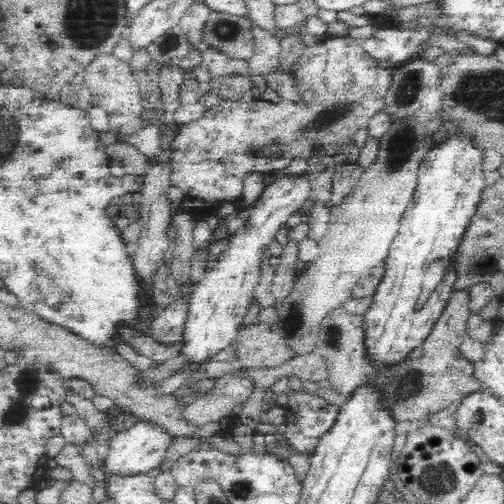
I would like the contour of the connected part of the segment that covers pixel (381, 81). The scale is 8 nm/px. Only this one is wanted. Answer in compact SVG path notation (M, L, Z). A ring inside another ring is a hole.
M349 36L325 37L320 40L319 43L305 47L302 56L290 67L288 73L295 82L295 90L298 94L297 100L288 98L278 103L263 101L261 99L250 100L248 97L243 100L226 100L222 102L222 104L218 104L218 106L206 108L205 113L200 118L179 125L176 136L174 140L172 140L172 144L170 144L170 148L168 148L168 151L170 151L170 186L179 188L184 193L184 197L188 196L199 202L205 200L206 202L210 202L214 207L220 208L223 205L234 204L239 201L243 194L245 179L250 174L260 174L264 176L279 173L280 171L284 171L297 159L302 159L307 162L314 156L316 150L322 150L326 156L332 157L334 154L341 154L345 145L350 142L352 135L358 130L367 129L370 119L376 113L383 110L385 94L392 80L392 67L384 67L376 64L376 60L367 55L362 44Z

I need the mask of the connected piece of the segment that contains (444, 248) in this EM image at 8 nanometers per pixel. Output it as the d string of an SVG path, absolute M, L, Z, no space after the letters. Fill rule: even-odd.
M462 133L454 134L434 146L420 164L418 190L400 220L398 234L384 262L385 275L363 316L364 342L372 361L397 363L416 354L424 340L428 340L436 319L455 292L453 286L458 275L451 258L466 225L476 212L485 187L482 164L483 152L476 149L470 135ZM432 262L444 264L444 276L420 306L418 298L422 294L424 271L432 266Z

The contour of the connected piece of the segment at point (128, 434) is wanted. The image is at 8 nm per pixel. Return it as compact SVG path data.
M138 422L133 427L117 432L109 442L110 449L101 469L106 478L130 478L140 474L153 474L162 464L166 450L170 448L172 436L164 432L160 426L153 423Z

